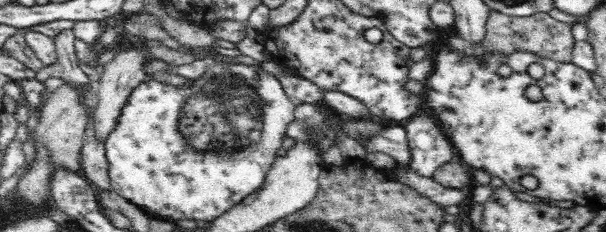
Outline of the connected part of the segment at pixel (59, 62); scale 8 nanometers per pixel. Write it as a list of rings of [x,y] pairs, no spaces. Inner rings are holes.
[[[73,29],[63,30],[60,34],[58,34],[58,36],[54,38],[56,60],[53,63],[44,64],[44,66],[39,71],[35,72],[35,78],[40,80],[41,82],[44,82],[44,84],[50,78],[58,78],[64,80],[64,82],[76,83],[78,85],[82,85],[82,88],[85,88],[85,103],[86,103],[86,107],[90,108],[90,120],[91,120],[91,114],[95,109],[97,103],[97,95],[95,94],[95,92],[92,91],[92,88],[90,87],[90,80],[88,79],[88,76],[84,73],[84,70],[80,68],[80,64],[78,64],[78,59],[75,53],[76,39],[77,38],[75,37]]]

